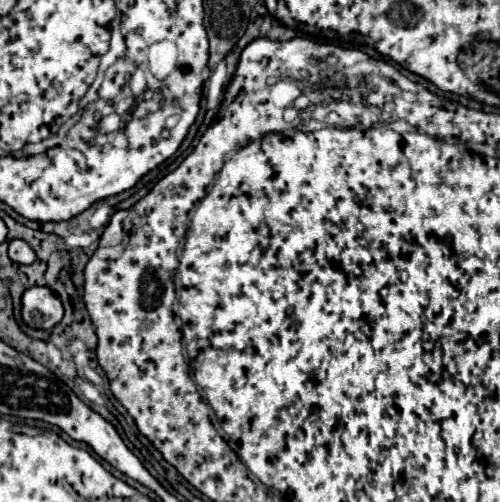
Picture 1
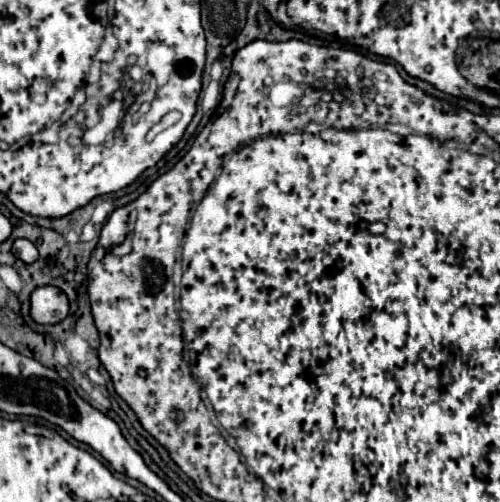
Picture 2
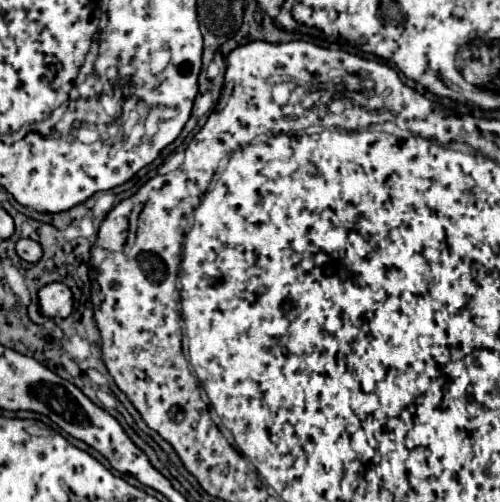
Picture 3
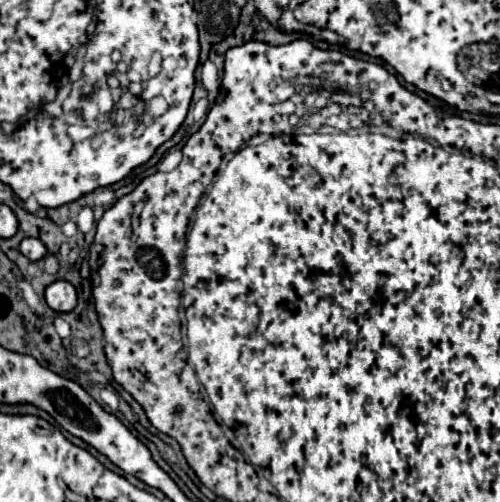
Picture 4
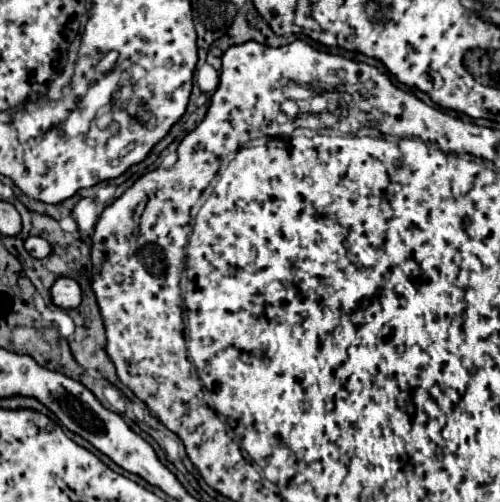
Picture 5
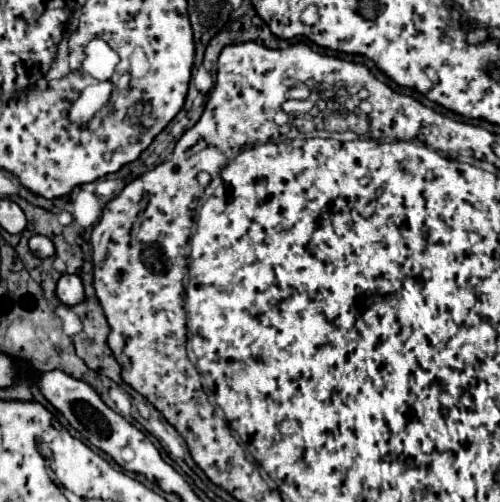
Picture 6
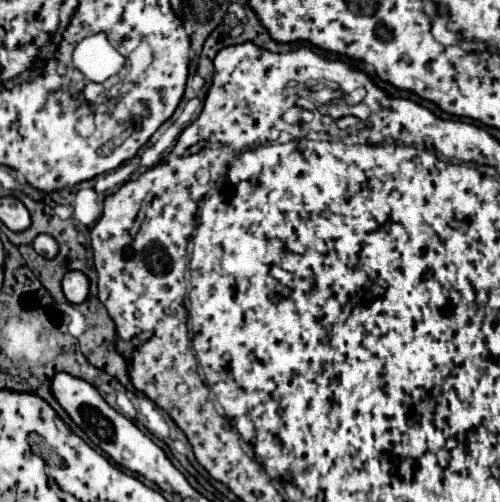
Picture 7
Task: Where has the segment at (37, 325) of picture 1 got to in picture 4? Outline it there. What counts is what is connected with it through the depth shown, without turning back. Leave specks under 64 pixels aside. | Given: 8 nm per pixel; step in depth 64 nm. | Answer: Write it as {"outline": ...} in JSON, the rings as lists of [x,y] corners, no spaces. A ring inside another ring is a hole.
{"outline":[[[64,280],[52,282],[52,284],[46,288],[44,298],[46,298],[46,304],[48,304],[56,314],[72,312],[74,306],[76,306],[76,290],[74,290],[72,284],[68,284],[68,282],[64,282]]]}

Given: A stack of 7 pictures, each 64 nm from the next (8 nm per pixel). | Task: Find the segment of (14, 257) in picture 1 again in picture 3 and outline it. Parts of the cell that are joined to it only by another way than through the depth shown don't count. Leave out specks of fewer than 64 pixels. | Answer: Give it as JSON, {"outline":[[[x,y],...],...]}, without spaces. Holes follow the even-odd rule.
{"outline":[[[20,238],[16,242],[16,254],[26,262],[38,262],[42,256],[42,248],[38,242],[34,242],[30,238]]]}

